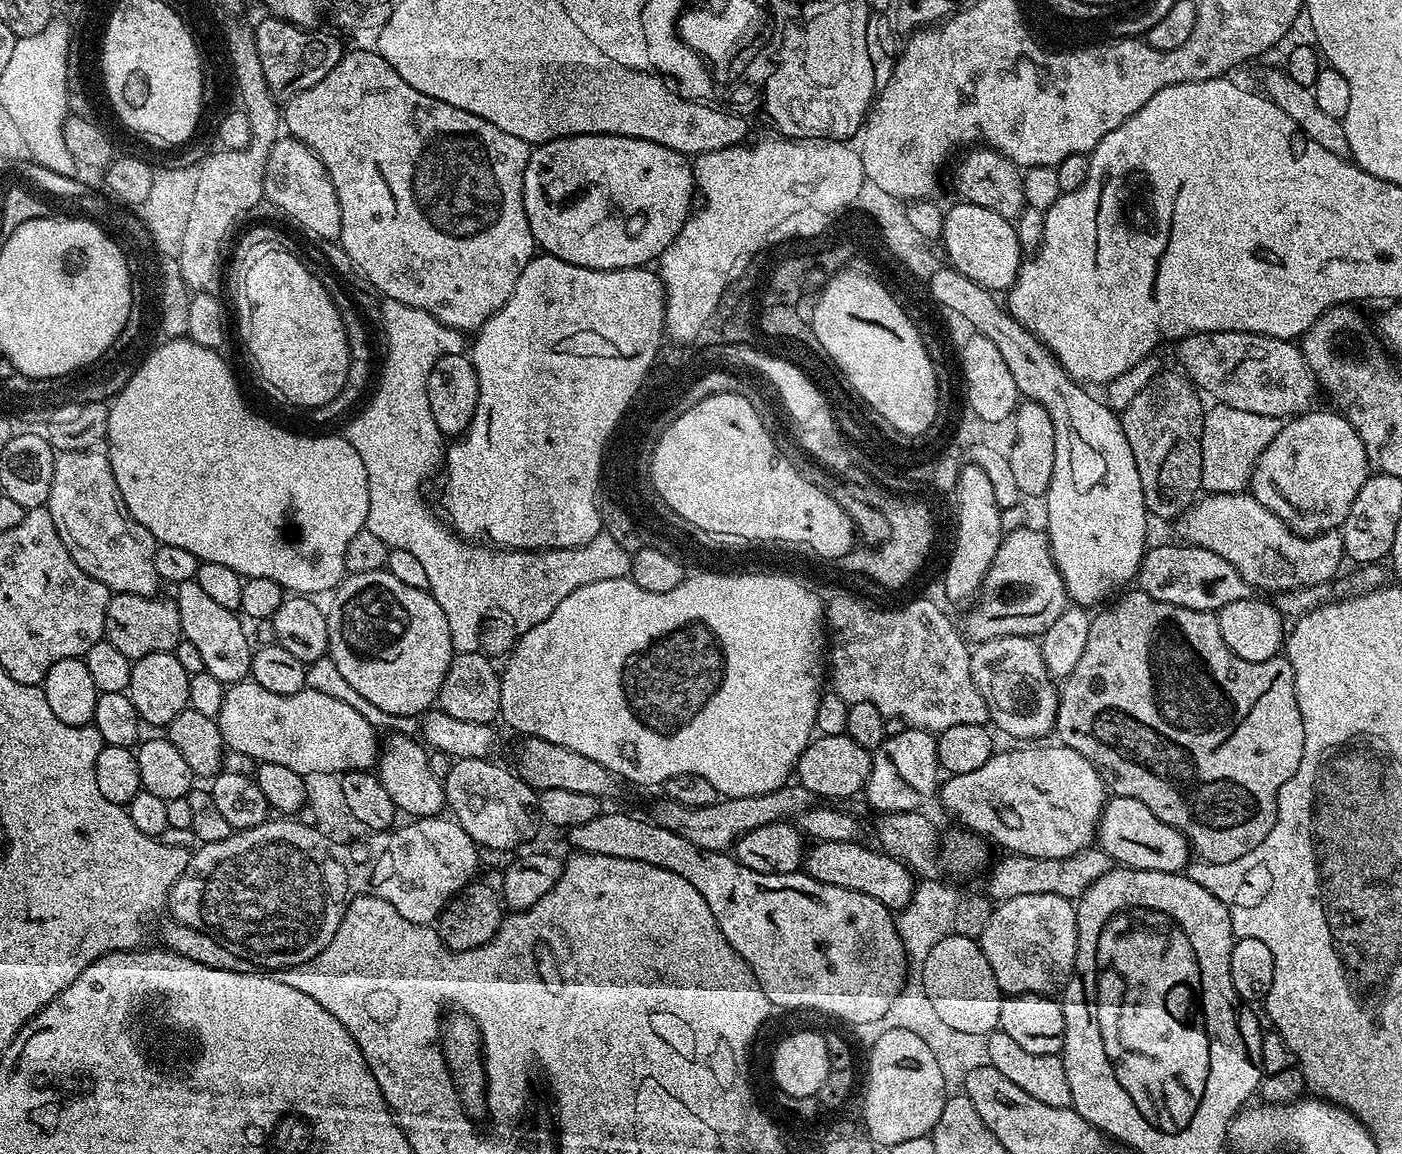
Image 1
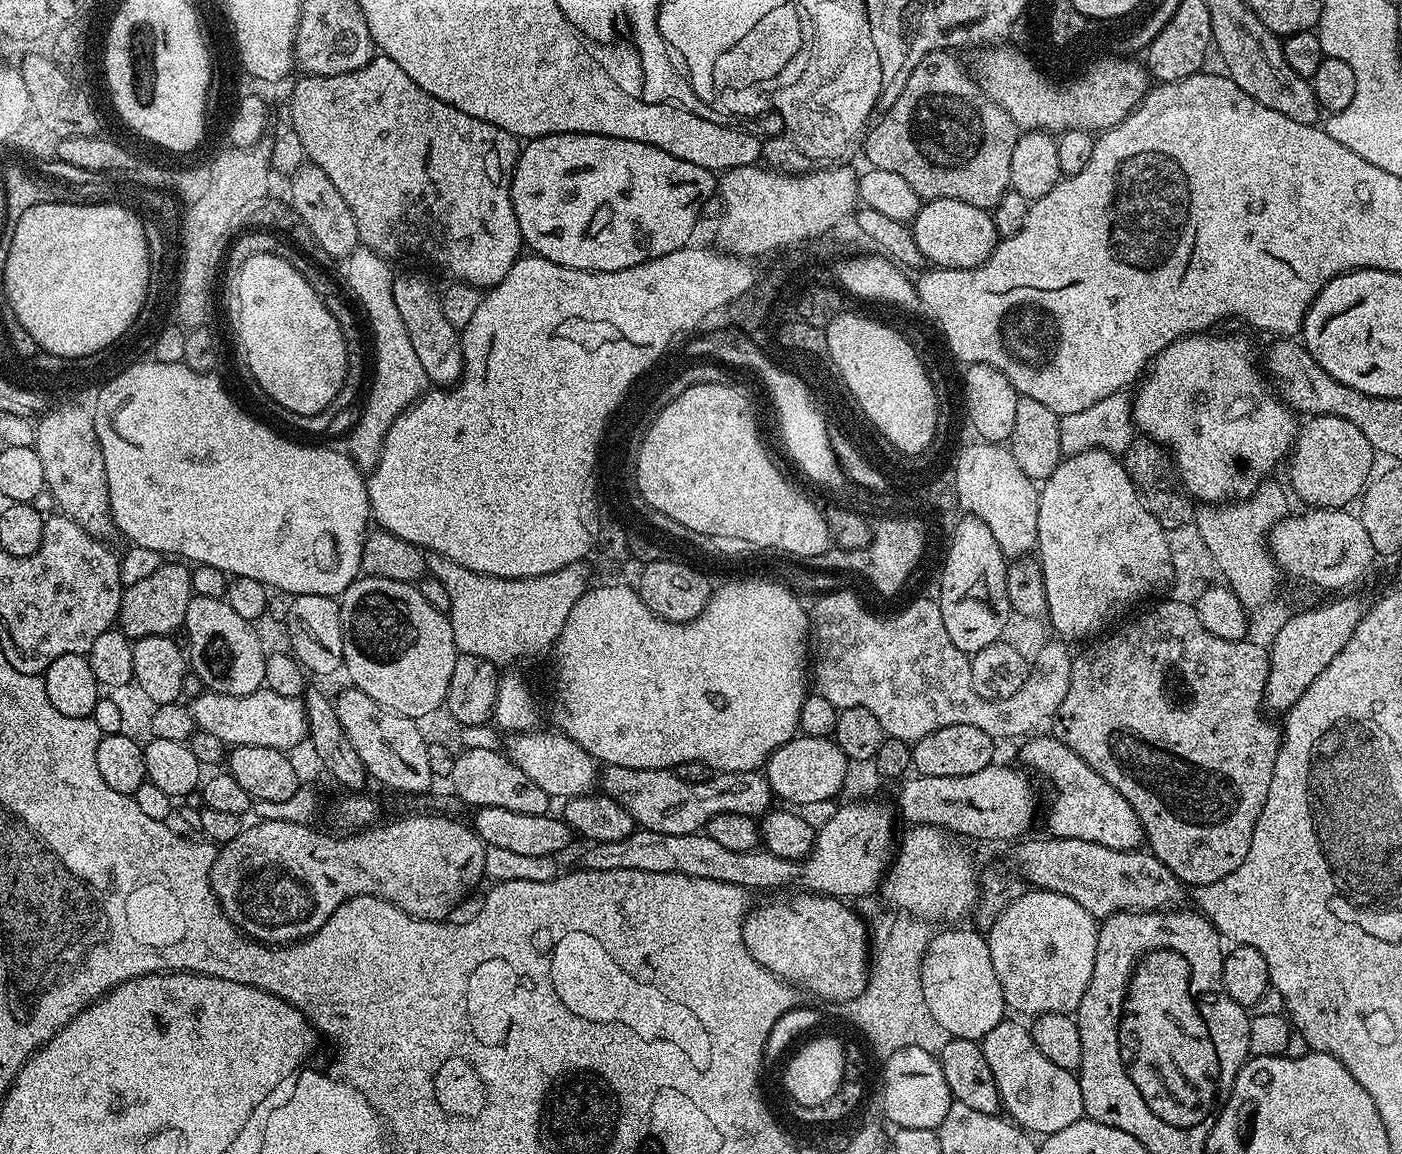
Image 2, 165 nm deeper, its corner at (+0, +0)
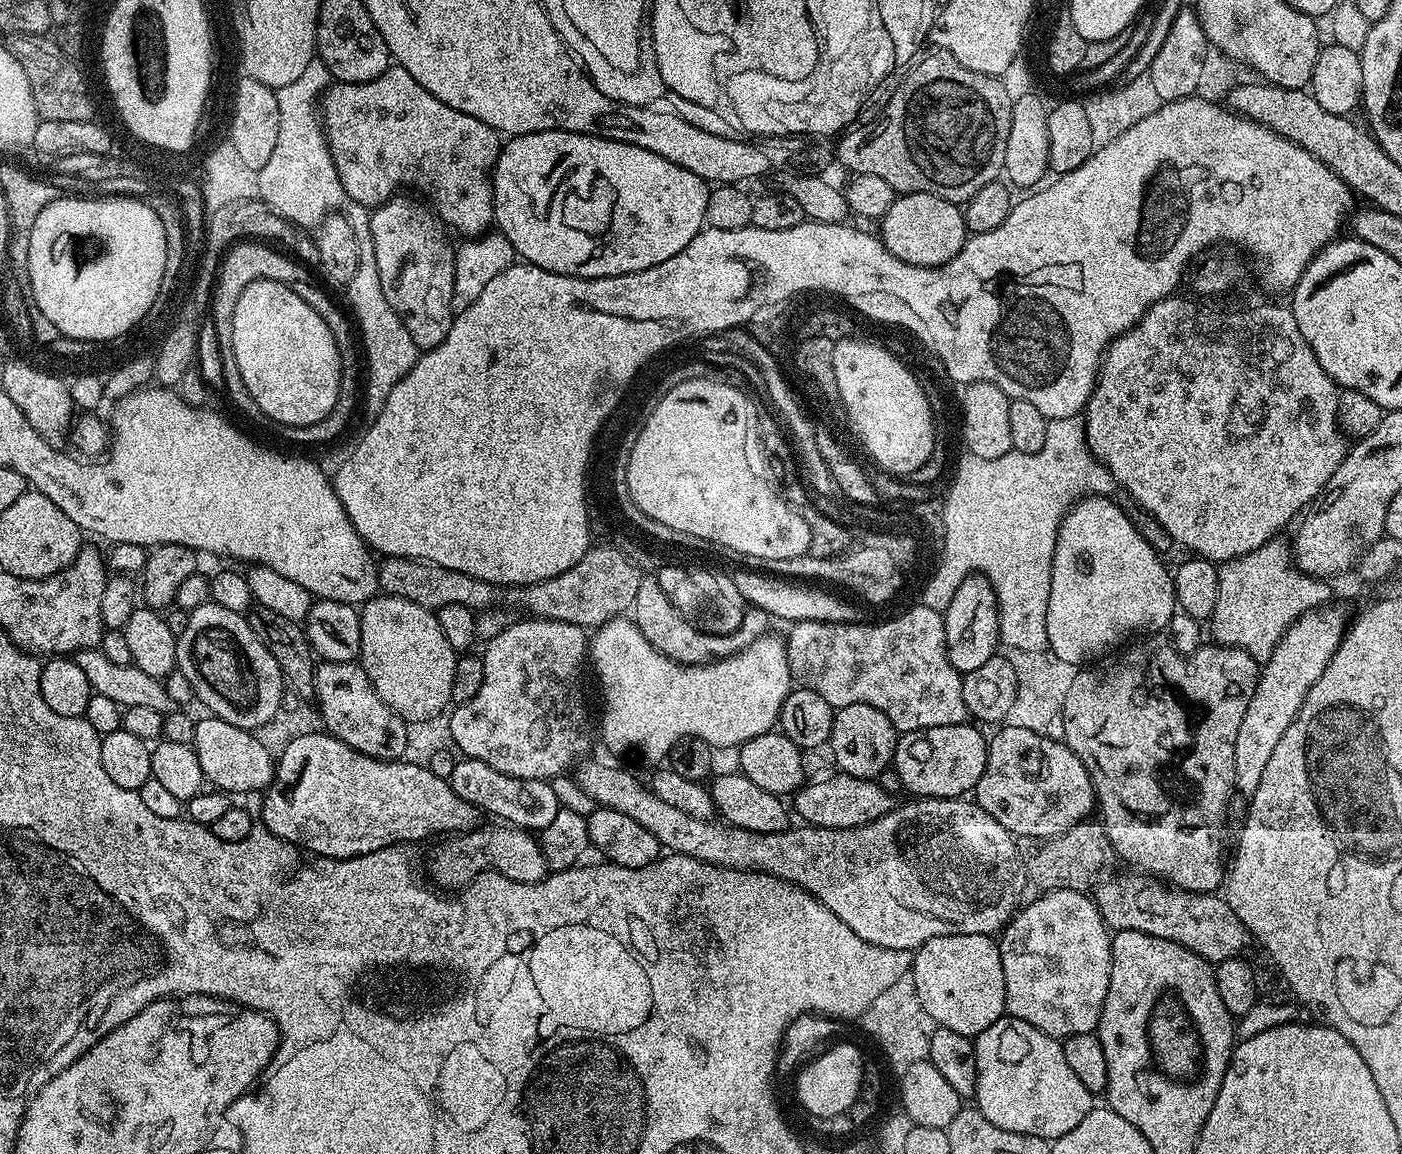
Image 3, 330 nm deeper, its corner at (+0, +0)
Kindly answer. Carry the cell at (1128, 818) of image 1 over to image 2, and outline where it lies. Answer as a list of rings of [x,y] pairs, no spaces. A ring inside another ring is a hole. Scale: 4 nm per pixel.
[[[1044,734],[1033,735],[1021,743],[1024,745],[1020,748],[1019,763],[1033,773],[1041,772],[1056,791],[1048,808],[1047,831],[1058,838],[1078,838],[1082,842],[1110,846],[1110,850],[1130,852],[1139,849],[1145,838],[1142,822],[1138,822],[1138,814],[1134,814],[1134,806],[1130,806],[1130,802],[1126,802],[1126,798],[1122,798],[1102,774],[1090,770],[1070,746],[1056,739],[1055,735],[1040,735]]]

